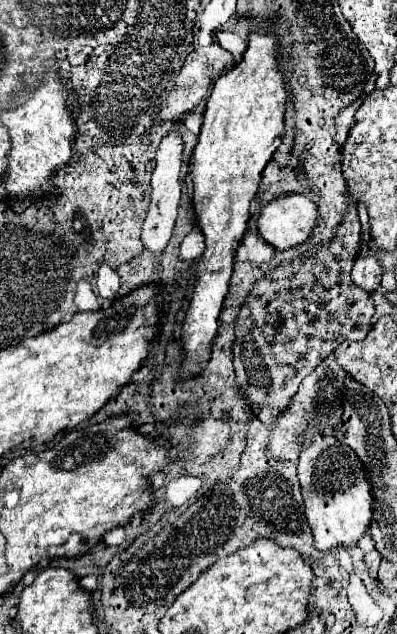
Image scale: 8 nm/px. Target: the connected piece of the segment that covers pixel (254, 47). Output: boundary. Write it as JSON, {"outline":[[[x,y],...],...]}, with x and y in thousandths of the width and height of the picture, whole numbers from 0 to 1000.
{"outline":[[[630,50],[610,95],[544,126],[519,164],[509,208],[479,262],[489,334],[499,360],[519,375],[519,397],[499,416],[499,448],[458,514],[458,546],[469,555],[458,574],[463,593],[504,590],[529,565],[529,536],[544,527],[549,495],[584,435],[589,401],[620,366],[630,319],[650,303],[660,268],[710,227],[720,136],[700,88],[700,60],[690,54]]]}

